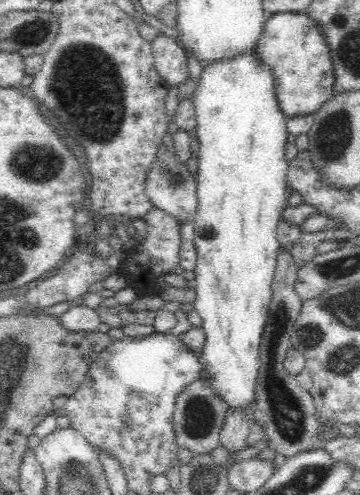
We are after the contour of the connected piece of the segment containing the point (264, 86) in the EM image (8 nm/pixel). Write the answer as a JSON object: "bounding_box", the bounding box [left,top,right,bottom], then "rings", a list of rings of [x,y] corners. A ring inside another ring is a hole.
{"bounding_box":[191,50,289,426],"rings":[[[249,50],[247,54],[233,58],[229,62],[219,62],[219,64],[211,64],[207,68],[203,68],[201,78],[198,81],[198,86],[194,90],[191,98],[192,105],[196,112],[196,127],[195,136],[199,142],[200,152],[197,158],[198,170],[194,176],[195,179],[195,194],[196,194],[196,209],[194,218],[192,220],[194,226],[194,245],[196,252],[195,268],[195,302],[193,302],[193,309],[203,321],[202,330],[205,334],[205,344],[201,348],[201,359],[199,363],[203,365],[202,370],[207,376],[206,381],[210,384],[212,392],[224,401],[228,411],[231,413],[241,413],[245,415],[250,426],[255,424],[254,409],[257,404],[257,384],[259,384],[259,368],[262,367],[262,346],[263,333],[266,332],[265,328],[268,320],[269,308],[272,304],[272,285],[274,282],[276,272],[276,262],[278,250],[280,247],[276,228],[282,210],[286,206],[287,190],[289,186],[286,184],[286,172],[288,160],[285,159],[284,146],[287,143],[287,129],[286,129],[286,116],[280,111],[279,105],[276,103],[276,96],[274,93],[273,77],[271,72],[266,70],[264,64],[260,64],[254,57],[254,51]]]}

